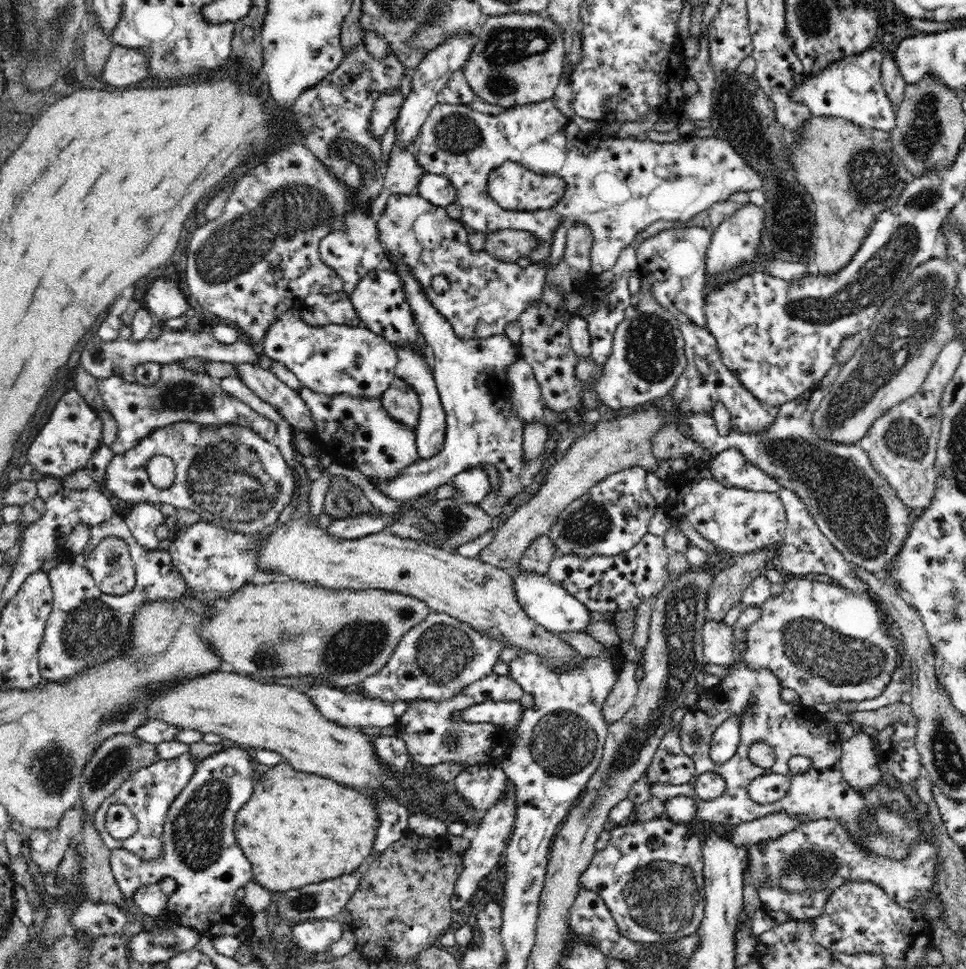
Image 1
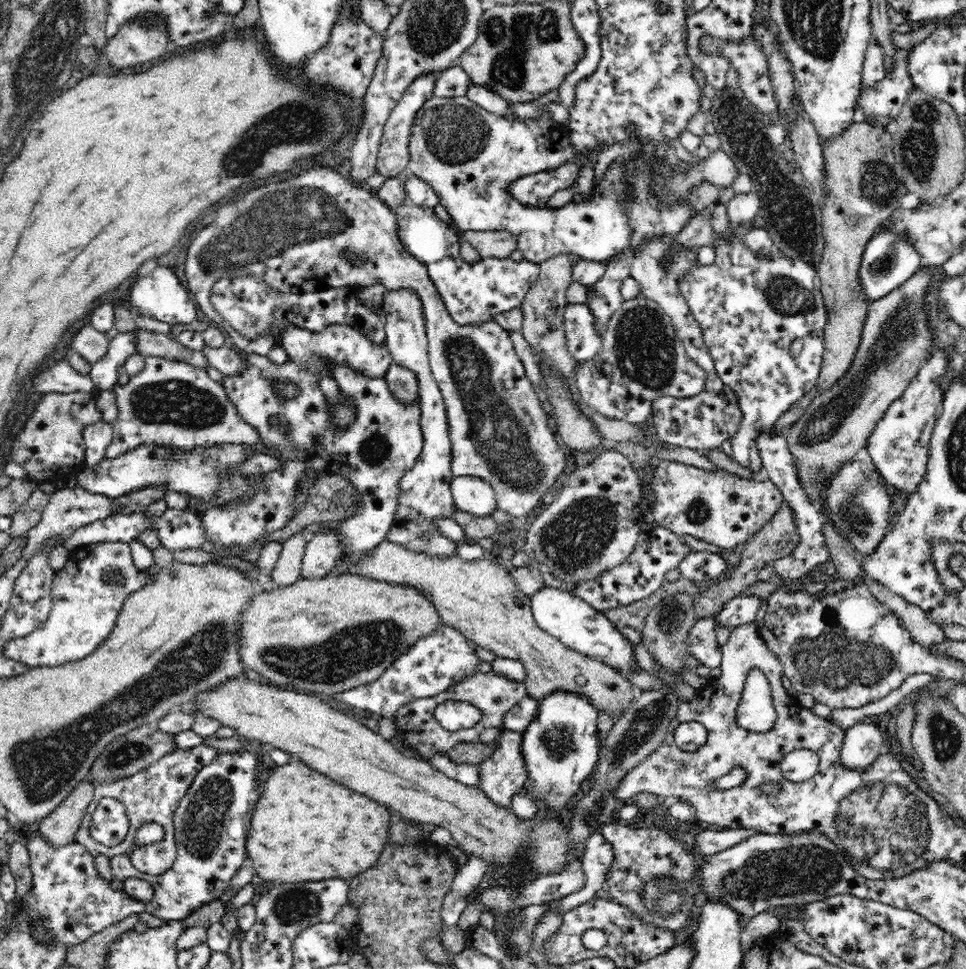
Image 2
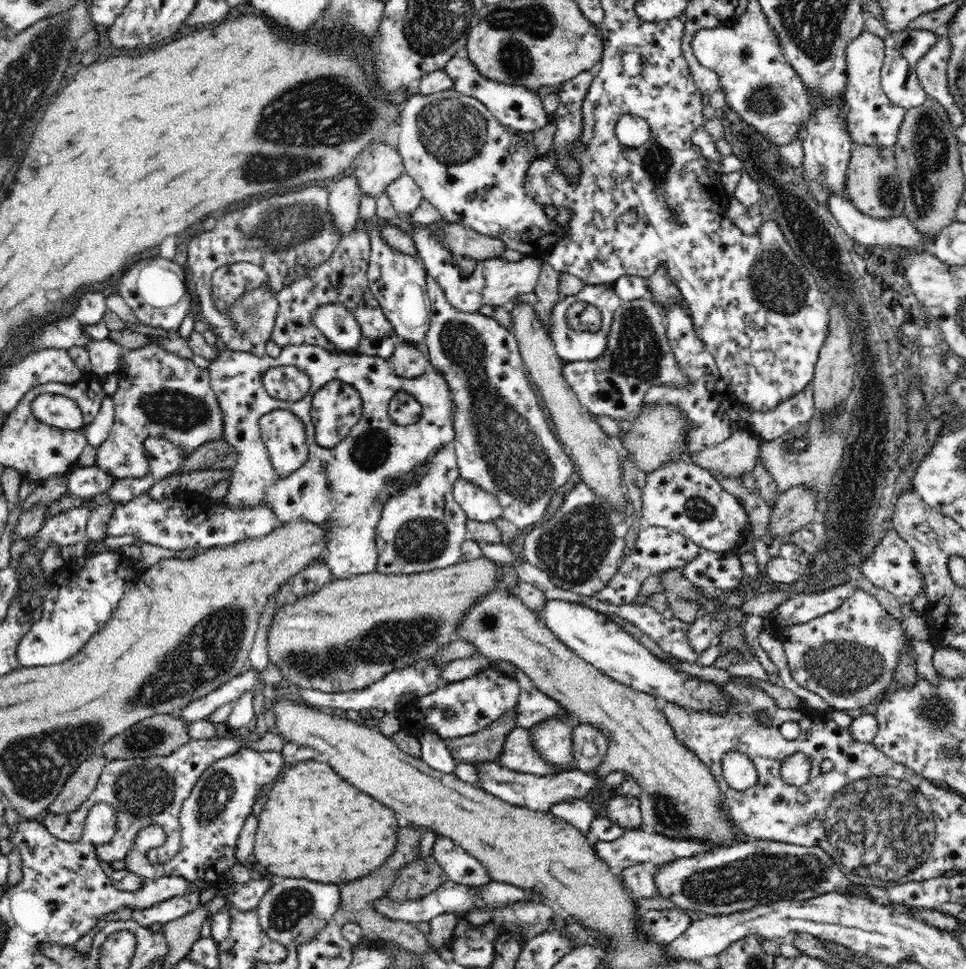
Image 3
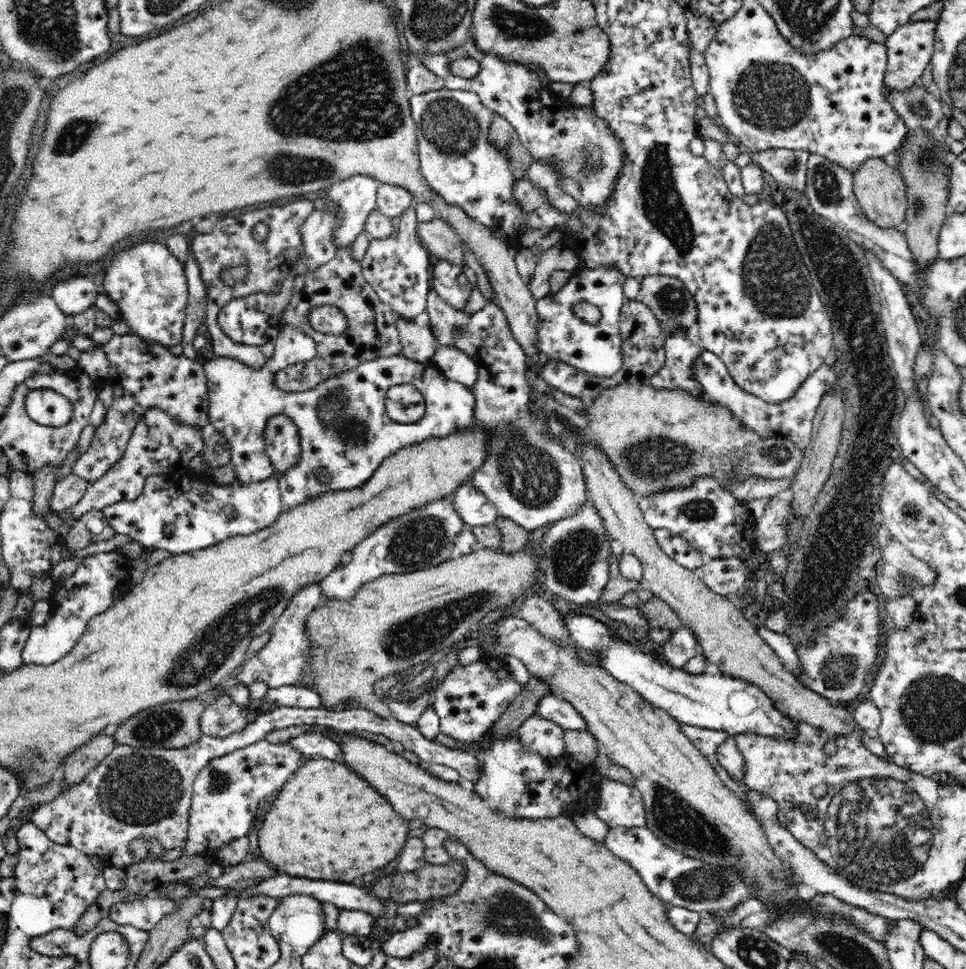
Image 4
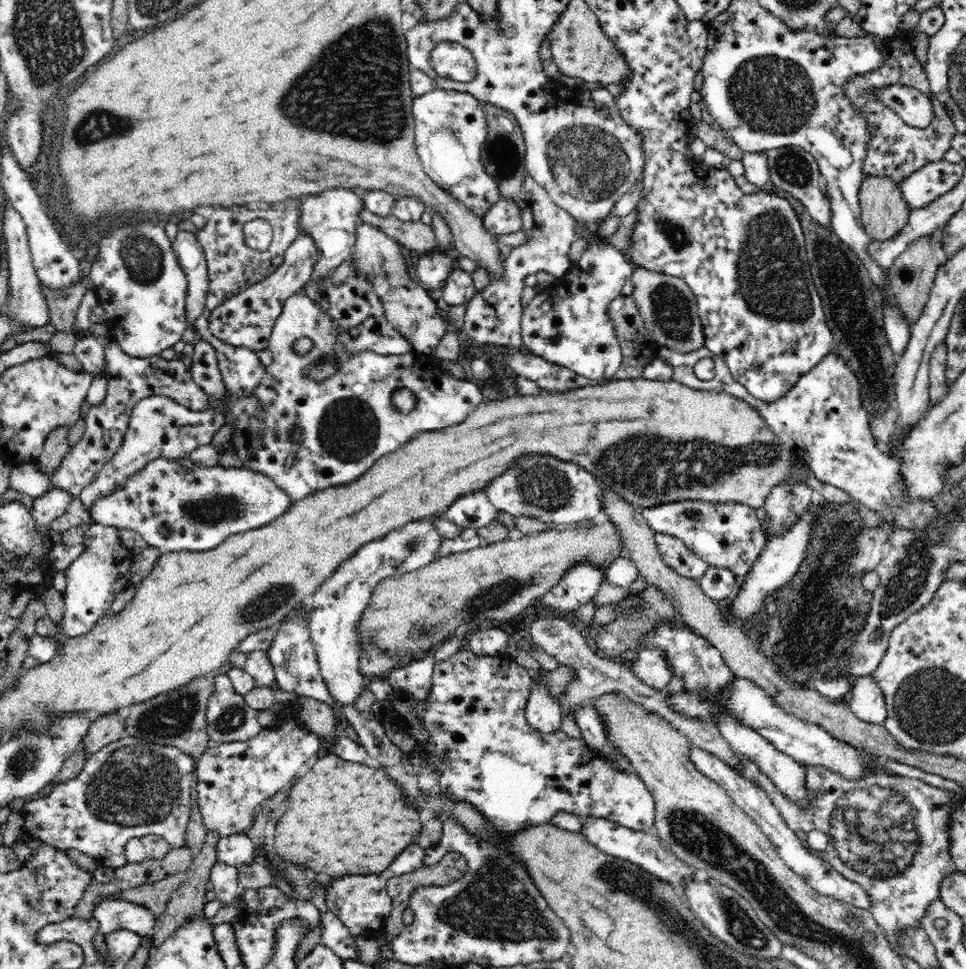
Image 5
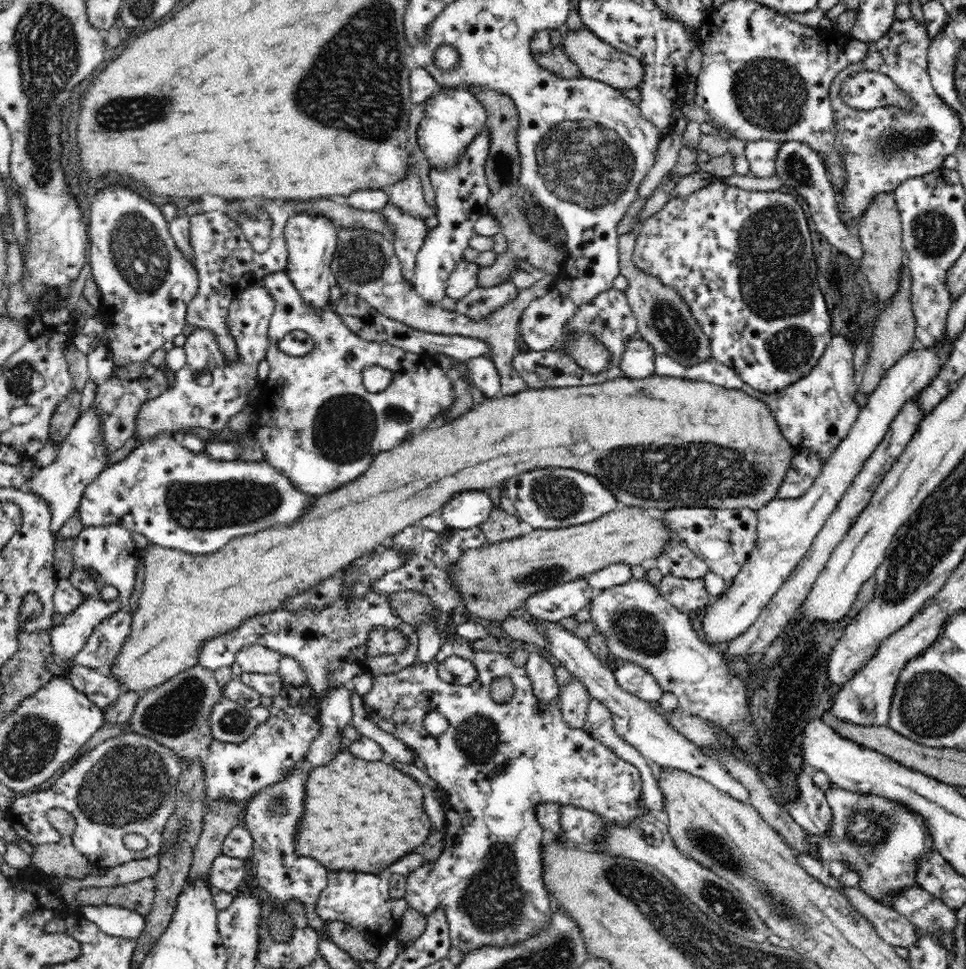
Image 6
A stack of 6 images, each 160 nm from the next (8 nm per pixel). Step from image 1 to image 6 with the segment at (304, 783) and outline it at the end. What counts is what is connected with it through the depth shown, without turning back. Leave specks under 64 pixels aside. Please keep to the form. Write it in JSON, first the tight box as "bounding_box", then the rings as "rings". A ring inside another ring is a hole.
{"bounding_box":[296,748,430,874],"rings":[[[343,748],[341,752],[335,754],[335,757],[328,766],[317,766],[314,770],[311,770],[307,784],[308,806],[304,806],[304,830],[300,830],[300,846],[296,846],[296,850],[300,850],[300,854],[304,854],[304,856],[316,858],[322,866],[328,866],[328,870],[368,870],[370,874],[378,874],[386,866],[396,862],[398,858],[410,854],[416,846],[424,844],[428,834],[430,834],[430,818],[428,818],[428,814],[424,812],[424,806],[422,806],[422,798],[424,798],[422,788],[412,778],[400,774],[394,766],[388,766],[384,762],[366,762],[366,760],[360,760],[360,758],[352,755],[349,750]]]}

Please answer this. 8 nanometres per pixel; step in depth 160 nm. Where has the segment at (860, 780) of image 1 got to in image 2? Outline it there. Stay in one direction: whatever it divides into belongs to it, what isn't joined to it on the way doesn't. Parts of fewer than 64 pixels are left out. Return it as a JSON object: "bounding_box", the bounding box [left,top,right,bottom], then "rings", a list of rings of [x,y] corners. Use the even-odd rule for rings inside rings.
{"bounding_box":[840,722,884,769],"rings":[[[858,722],[845,729],[840,761],[843,766],[863,769],[868,763],[872,763],[877,755],[883,753],[882,746],[884,742],[878,722]]]}

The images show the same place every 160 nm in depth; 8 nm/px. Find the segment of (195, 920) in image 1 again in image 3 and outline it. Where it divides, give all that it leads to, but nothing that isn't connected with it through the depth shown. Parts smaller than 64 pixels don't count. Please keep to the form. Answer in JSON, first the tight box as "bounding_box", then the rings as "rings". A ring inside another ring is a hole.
{"bounding_box":[123,747,286,929],"rings":[[[245,747],[213,762],[180,806],[180,852],[164,864],[151,864],[147,858],[138,858],[138,848],[132,846],[128,856],[123,858],[125,869],[146,879],[181,876],[214,883],[223,881],[228,868],[236,862],[234,854],[238,834],[244,828],[246,816],[254,812],[252,806],[256,802],[258,790],[262,790],[264,784],[274,782],[274,776],[281,776],[286,767],[283,756],[278,752],[254,752]],[[187,894],[186,897],[174,897],[168,901],[158,902],[145,910],[133,911],[133,920],[144,928],[150,929],[153,924],[164,925],[166,922],[178,920],[201,907],[201,894]]]}

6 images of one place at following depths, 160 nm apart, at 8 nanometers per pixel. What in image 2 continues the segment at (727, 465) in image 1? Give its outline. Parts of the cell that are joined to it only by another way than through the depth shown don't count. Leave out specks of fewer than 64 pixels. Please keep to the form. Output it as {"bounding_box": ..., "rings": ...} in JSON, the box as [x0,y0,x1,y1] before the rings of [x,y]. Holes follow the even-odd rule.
{"bounding_box":[677,236,828,479],"rings":[[[734,236],[730,238],[716,238],[716,262],[704,268],[696,268],[692,272],[688,272],[684,276],[684,280],[679,282],[677,280],[678,289],[684,295],[688,303],[693,317],[700,325],[701,336],[704,337],[704,344],[708,347],[708,352],[714,359],[715,369],[718,376],[724,381],[728,388],[736,393],[737,401],[742,411],[743,420],[741,421],[738,433],[731,439],[732,443],[732,459],[736,461],[743,468],[750,469],[754,473],[754,479],[762,479],[763,477],[763,464],[758,451],[756,442],[759,441],[760,434],[767,433],[768,430],[774,428],[776,421],[786,412],[790,411],[795,403],[799,403],[804,394],[812,390],[816,386],[816,380],[820,374],[820,364],[824,352],[824,326],[828,322],[828,307],[824,302],[824,297],[821,291],[821,280],[817,275],[816,269],[802,262],[802,260],[792,259],[788,256],[780,256],[778,251],[770,251],[765,257],[760,257],[756,251],[752,251],[750,247],[744,246],[742,240],[738,242]]]}

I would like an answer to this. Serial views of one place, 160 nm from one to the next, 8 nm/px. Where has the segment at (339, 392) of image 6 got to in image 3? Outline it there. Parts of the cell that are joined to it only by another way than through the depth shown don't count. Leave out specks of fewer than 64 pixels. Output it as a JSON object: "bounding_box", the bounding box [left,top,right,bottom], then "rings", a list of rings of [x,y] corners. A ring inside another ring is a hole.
{"bounding_box":[207,343,456,579],"rings":[[[289,343],[288,346],[281,347],[281,352],[276,357],[256,356],[246,351],[230,351],[219,346],[217,358],[210,362],[207,369],[212,390],[216,393],[217,404],[221,410],[224,441],[238,452],[237,463],[231,469],[233,478],[230,489],[224,499],[240,507],[249,507],[261,501],[268,501],[268,505],[274,507],[278,524],[292,522],[296,518],[310,519],[314,523],[326,523],[330,529],[328,532],[330,536],[328,536],[329,545],[324,562],[334,578],[345,579],[357,574],[374,572],[377,550],[373,541],[373,531],[376,530],[377,520],[382,514],[382,506],[393,494],[392,482],[406,472],[412,471],[424,460],[431,458],[433,453],[439,451],[442,446],[455,441],[456,406],[446,378],[435,371],[408,377],[408,375],[396,373],[394,367],[385,358],[360,354],[348,355],[342,352],[330,353],[322,347],[308,343]],[[276,366],[297,366],[302,372],[306,372],[311,383],[308,394],[298,402],[286,402],[283,399],[268,396],[261,378],[266,370]],[[330,381],[342,381],[353,386],[359,392],[363,410],[357,424],[337,446],[322,447],[316,443],[316,427],[312,421],[311,408],[313,396]],[[396,392],[407,392],[424,408],[424,414],[419,422],[409,426],[399,426],[392,421],[388,412],[390,400]],[[274,410],[290,411],[306,426],[306,445],[309,451],[308,460],[301,466],[302,468],[281,479],[278,479],[277,474],[270,469],[259,426],[260,419]]]}

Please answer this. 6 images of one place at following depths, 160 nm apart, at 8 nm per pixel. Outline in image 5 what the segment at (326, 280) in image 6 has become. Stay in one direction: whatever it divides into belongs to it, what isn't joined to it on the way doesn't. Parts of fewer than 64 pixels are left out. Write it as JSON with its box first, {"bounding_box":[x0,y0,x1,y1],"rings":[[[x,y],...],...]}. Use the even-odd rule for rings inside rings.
{"bounding_box":[297,189,365,283],"rings":[[[328,189],[316,196],[306,196],[301,203],[301,218],[297,222],[298,234],[309,236],[316,248],[317,258],[309,272],[308,283],[320,282],[328,273],[340,266],[352,254],[356,242],[356,228],[361,223],[359,215],[365,209],[356,189]]]}

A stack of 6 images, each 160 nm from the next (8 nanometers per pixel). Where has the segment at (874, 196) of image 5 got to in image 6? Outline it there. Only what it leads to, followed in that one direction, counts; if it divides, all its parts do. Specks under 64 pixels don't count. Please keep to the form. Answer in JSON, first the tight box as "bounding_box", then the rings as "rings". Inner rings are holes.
{"bounding_box":[856,192,902,304],"rings":[[[892,192],[878,194],[870,205],[871,208],[864,213],[856,230],[856,236],[861,242],[861,258],[858,259],[858,264],[868,281],[869,288],[876,294],[876,298],[890,304],[902,282],[901,217]]]}

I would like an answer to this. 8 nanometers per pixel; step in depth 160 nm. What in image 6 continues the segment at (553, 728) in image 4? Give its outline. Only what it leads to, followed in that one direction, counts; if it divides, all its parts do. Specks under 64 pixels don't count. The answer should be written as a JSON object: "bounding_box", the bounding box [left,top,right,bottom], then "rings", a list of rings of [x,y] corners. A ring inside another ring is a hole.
{"bounding_box":[524,653,560,701],"rings":[[[530,653],[524,666],[531,680],[532,689],[542,701],[554,700],[560,692],[554,664],[554,661],[544,658],[539,653]]]}

